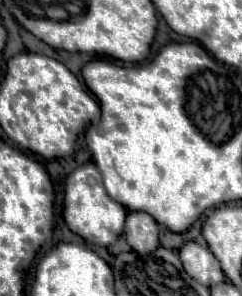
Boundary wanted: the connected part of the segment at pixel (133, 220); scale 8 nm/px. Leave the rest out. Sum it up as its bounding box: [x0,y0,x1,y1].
[124,212,158,254]

